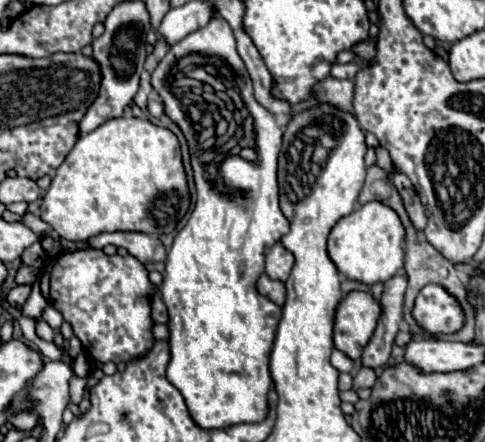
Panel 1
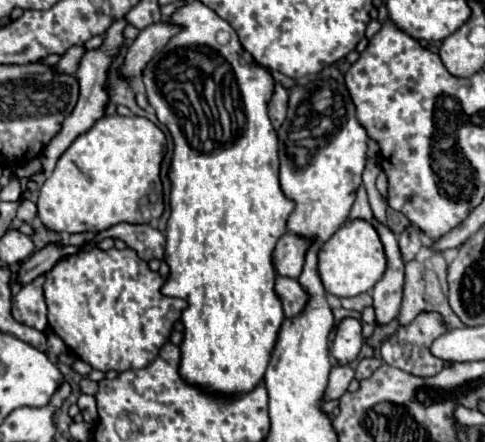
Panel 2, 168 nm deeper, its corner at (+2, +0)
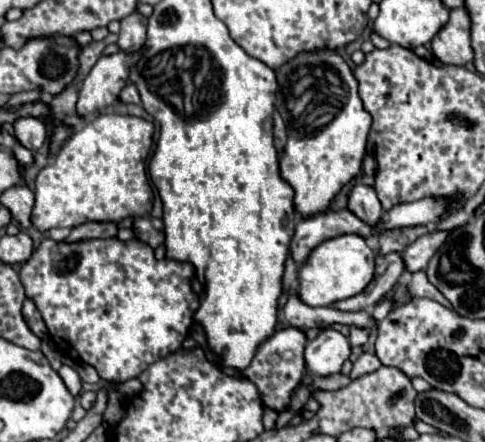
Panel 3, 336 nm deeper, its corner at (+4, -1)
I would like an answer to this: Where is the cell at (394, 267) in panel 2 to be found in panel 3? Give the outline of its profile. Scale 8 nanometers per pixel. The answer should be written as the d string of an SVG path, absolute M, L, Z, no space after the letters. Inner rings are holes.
M358 183L352 193L350 193L350 201L348 201L348 209L352 213L356 213L356 217L360 217L364 223L368 223L370 227L376 227L384 215L384 209L376 197L376 191L372 187L366 187L362 183Z

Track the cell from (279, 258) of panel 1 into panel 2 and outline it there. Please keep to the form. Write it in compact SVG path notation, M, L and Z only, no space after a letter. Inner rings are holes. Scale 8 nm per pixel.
M286 232L274 250L274 266L280 276L290 276L298 278L302 274L304 262L306 262L306 252L310 248L310 238Z

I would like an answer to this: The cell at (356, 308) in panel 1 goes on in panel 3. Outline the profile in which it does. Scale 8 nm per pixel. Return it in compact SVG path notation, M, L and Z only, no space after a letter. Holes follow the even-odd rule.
M324 329L304 351L308 373L334 375L340 373L342 363L350 359L350 341L340 331Z

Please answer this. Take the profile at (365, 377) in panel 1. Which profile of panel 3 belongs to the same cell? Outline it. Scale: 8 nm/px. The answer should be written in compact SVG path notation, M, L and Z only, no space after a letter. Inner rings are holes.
M362 353L362 355L358 357L358 361L354 363L354 369L352 369L350 377L352 377L352 379L358 379L358 377L362 377L362 375L366 375L366 373L376 371L380 365L382 365L382 363L378 361L376 355L372 355L372 353Z

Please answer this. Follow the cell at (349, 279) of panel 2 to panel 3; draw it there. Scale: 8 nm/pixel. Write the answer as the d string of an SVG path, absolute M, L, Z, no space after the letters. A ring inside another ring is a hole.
M356 233L326 239L310 253L310 257L300 269L300 277L302 277L302 283L298 287L300 299L306 305L320 307L362 293L374 277L374 267L376 267L374 261L376 261L376 253L370 249L366 239Z

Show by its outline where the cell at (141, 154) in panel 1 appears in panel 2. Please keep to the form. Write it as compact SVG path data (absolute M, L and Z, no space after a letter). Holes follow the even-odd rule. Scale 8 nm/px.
M102 116L88 132L80 134L70 148L60 156L52 176L42 184L38 196L38 218L42 224L56 232L102 232L120 222L148 224L150 218L160 218L164 212L164 194L160 182L162 146L166 138L162 130L148 118L140 116Z

